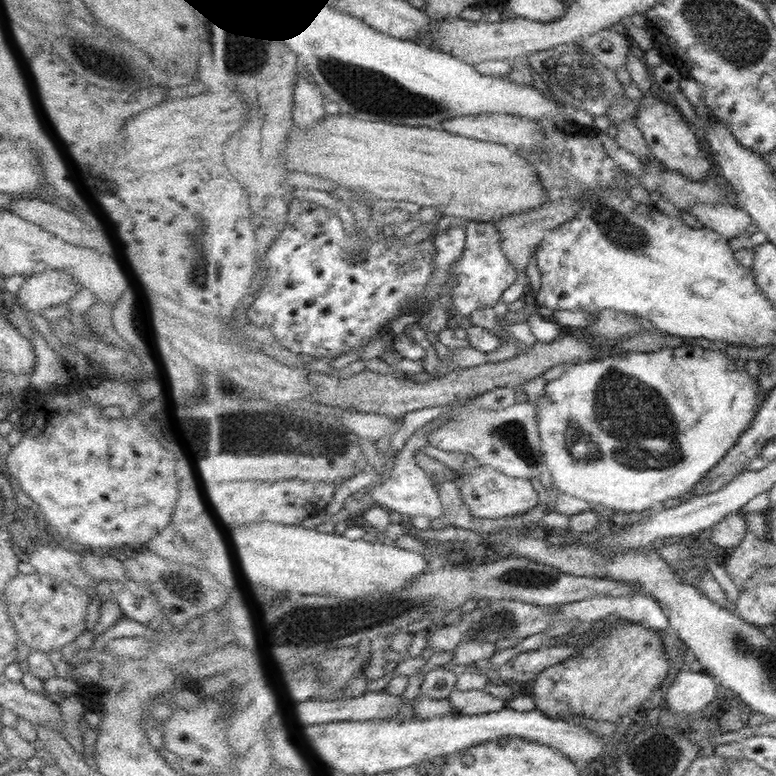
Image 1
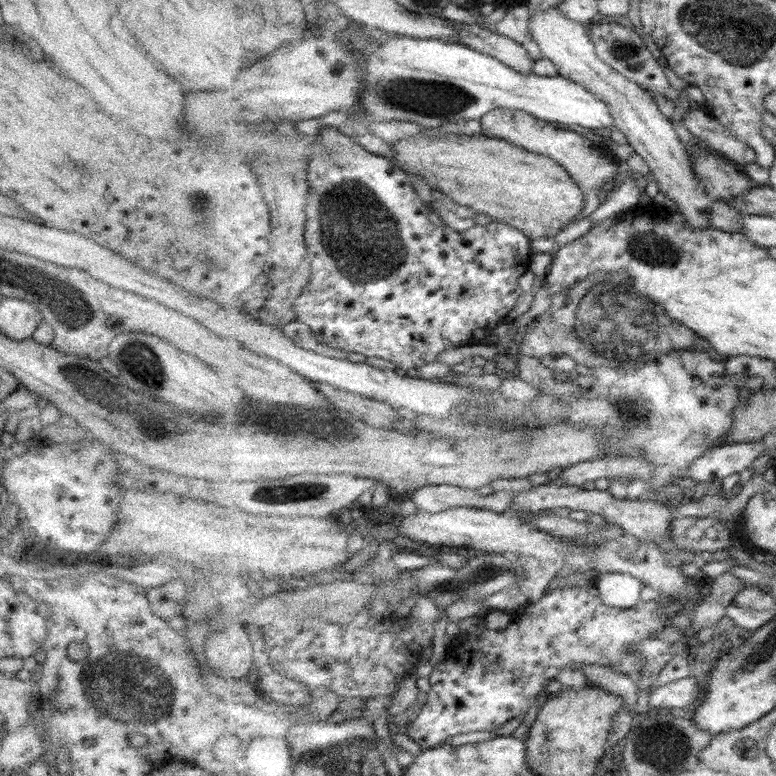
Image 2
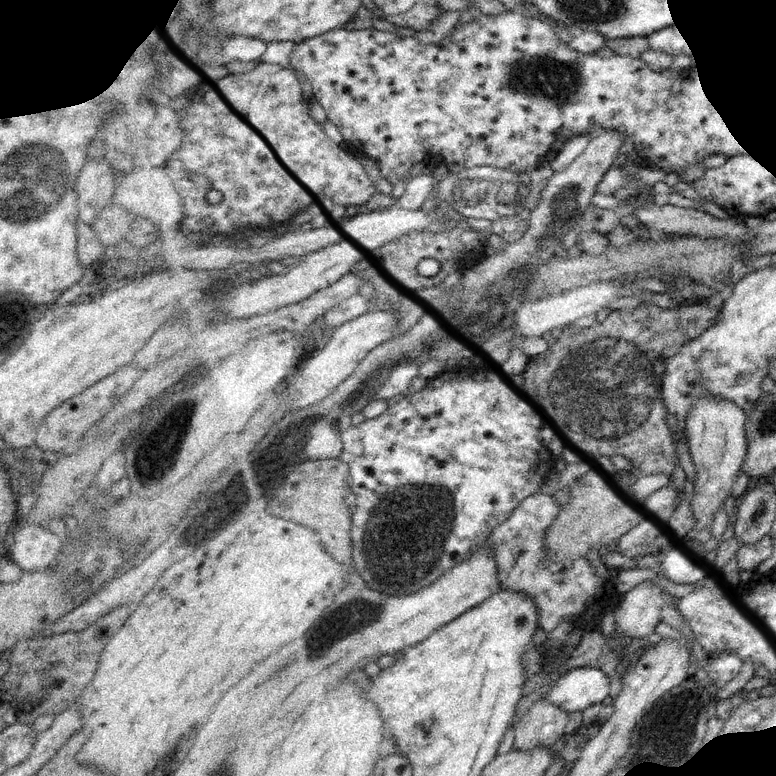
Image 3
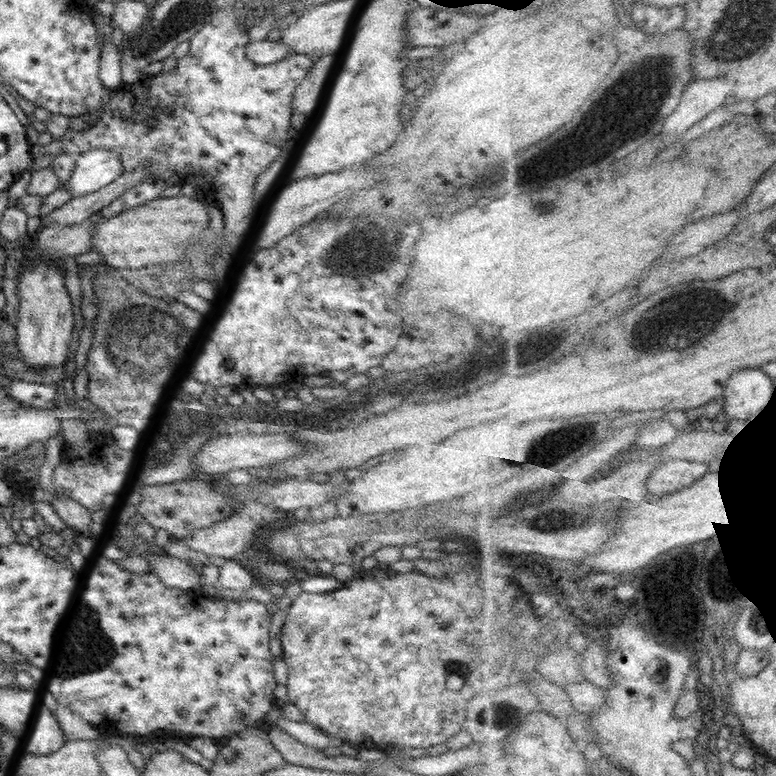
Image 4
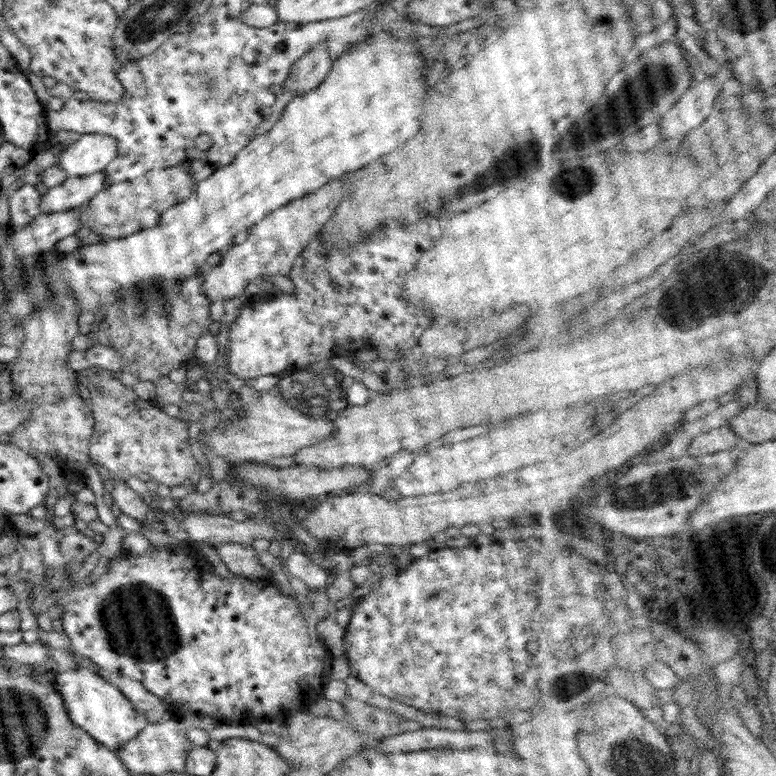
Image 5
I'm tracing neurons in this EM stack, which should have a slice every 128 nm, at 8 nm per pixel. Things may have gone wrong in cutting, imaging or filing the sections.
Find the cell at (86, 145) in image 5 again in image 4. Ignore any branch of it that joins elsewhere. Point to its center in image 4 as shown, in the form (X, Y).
(95, 167)

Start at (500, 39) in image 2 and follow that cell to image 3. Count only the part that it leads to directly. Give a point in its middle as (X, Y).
(637, 616)

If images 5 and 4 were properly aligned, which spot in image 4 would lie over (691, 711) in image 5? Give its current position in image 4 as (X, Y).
(634, 737)

